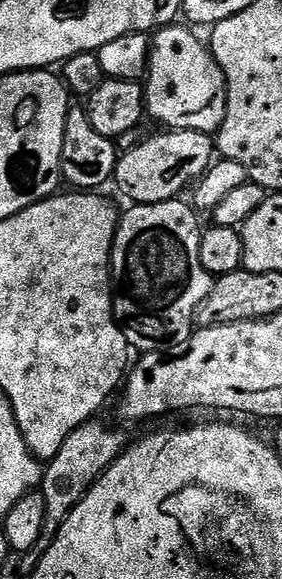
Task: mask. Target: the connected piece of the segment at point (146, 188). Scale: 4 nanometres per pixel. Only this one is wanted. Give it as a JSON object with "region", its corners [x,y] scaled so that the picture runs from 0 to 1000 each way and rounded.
{"region":[[[606,223],[571,225],[571,233],[539,233],[514,247],[468,254],[454,263],[429,266],[411,276],[411,301],[404,316],[426,321],[426,330],[447,342],[486,351],[585,351],[628,342],[642,333],[663,332],[723,302],[759,280],[759,240],[713,226],[617,226]]]}

